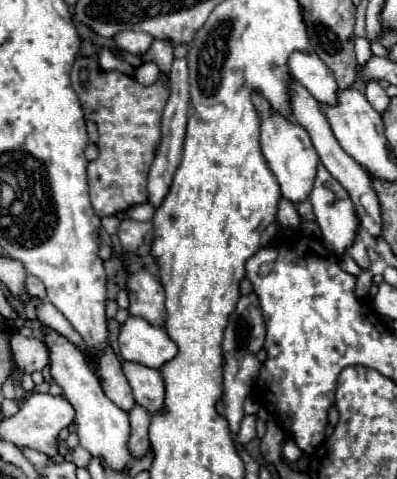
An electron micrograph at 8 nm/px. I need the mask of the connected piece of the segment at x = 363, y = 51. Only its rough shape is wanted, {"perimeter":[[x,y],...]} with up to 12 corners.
{"perimeter":[[355,39],[357,63],[363,65],[369,57],[369,41]]}

